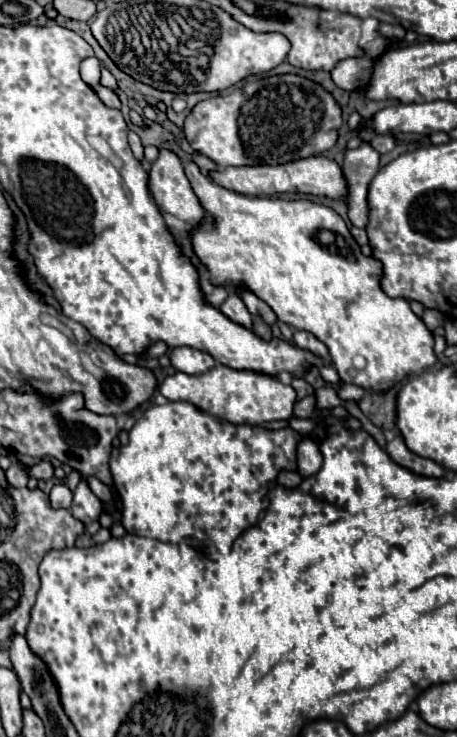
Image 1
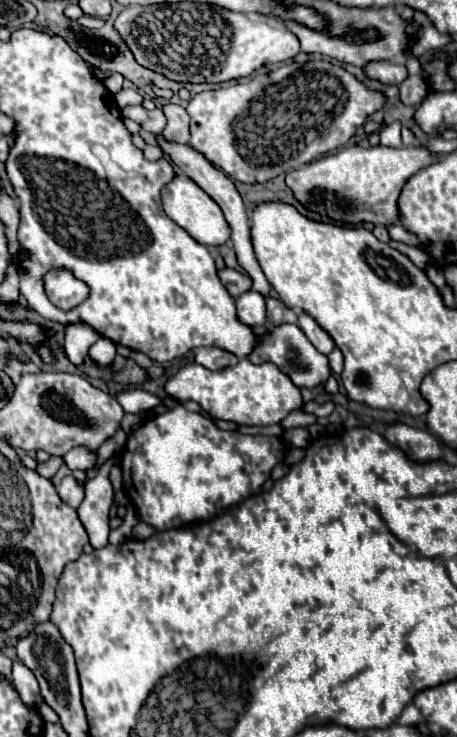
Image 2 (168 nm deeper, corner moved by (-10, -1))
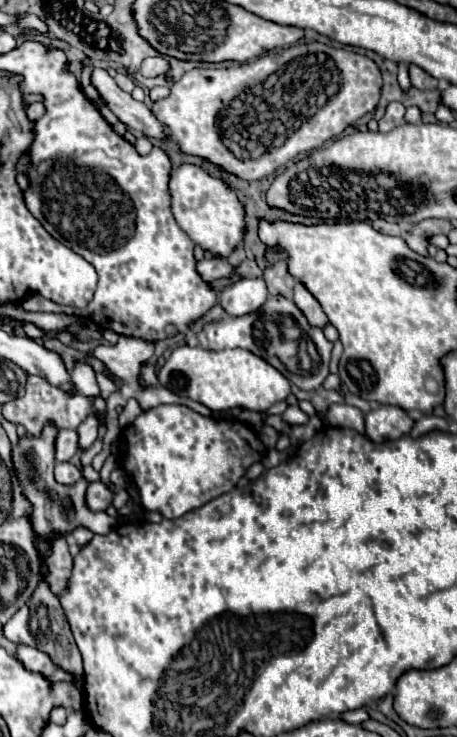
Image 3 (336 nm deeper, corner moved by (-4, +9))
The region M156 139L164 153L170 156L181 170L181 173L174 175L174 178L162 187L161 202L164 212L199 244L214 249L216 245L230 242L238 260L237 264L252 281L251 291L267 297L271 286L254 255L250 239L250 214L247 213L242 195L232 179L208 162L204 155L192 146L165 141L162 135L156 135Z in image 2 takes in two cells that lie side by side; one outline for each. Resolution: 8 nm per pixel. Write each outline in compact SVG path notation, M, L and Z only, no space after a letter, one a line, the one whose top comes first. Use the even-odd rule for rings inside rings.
M156 135L157 144L164 153L172 159L174 164L178 165L181 173L188 176L188 179L194 180L218 206L220 206L222 212L224 213L224 218L231 230L231 235L229 242L233 247L233 252L236 255L236 260L238 260L238 265L240 268L244 269L244 273L250 277L252 281L251 291L258 292L262 296L267 297L270 294L270 284L268 279L264 276L264 272L260 269L258 259L254 255L254 250L250 239L250 227L251 223L249 221L250 214L247 213L245 202L243 202L242 195L239 190L236 189L232 179L226 175L224 171L216 168L211 162L208 162L203 154L197 152L195 148L190 145L176 144L171 141L165 141L162 135Z
M183 173L174 175L174 178L162 187L161 202L163 210L178 226L184 228L193 240L214 249L216 245L229 242L231 230L224 218L220 206L194 182Z

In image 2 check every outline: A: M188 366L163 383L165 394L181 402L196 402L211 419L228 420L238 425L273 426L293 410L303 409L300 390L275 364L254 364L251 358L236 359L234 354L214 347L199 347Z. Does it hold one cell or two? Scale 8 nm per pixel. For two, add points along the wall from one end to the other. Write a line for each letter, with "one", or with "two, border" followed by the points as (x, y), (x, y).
A: two, border (237, 359), (234, 364), (216, 370), (208, 369), (199, 363), (191, 361)

